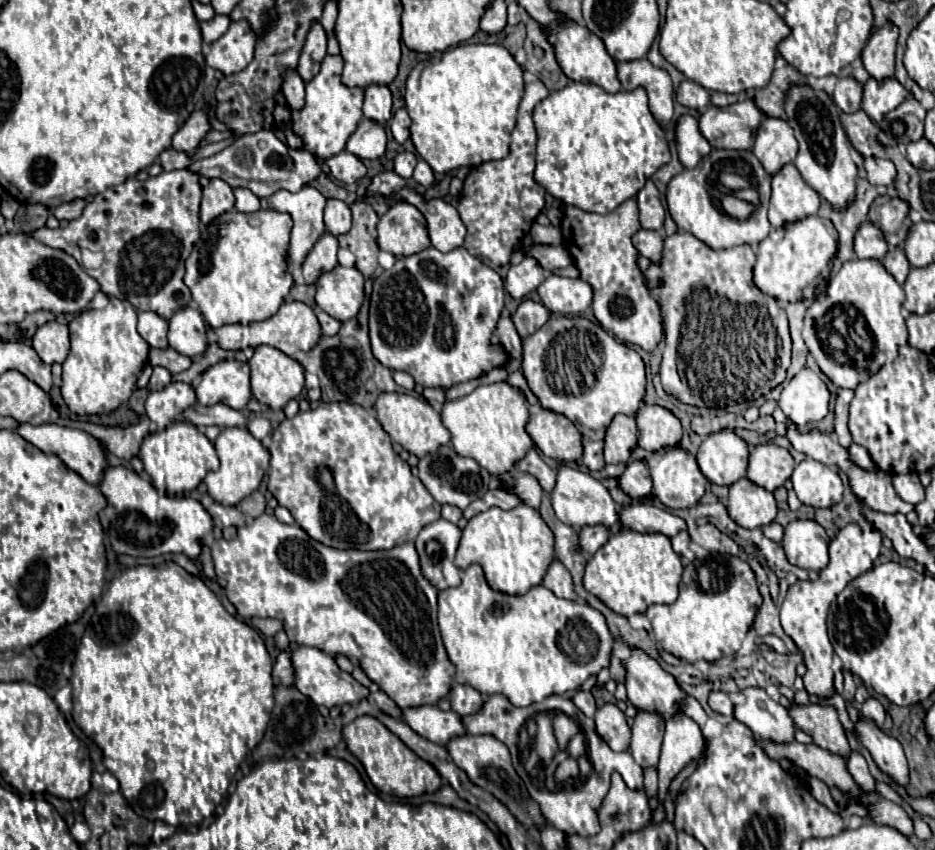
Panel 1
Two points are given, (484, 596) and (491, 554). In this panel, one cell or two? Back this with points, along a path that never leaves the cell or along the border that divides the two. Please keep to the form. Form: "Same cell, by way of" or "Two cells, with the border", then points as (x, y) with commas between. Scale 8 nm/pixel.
Two cells, with the border (461, 570), (467, 569), (473, 564), (480, 565), (488, 585), (494, 591), (499, 591), (509, 596), (524, 596), (532, 587), (542, 584)

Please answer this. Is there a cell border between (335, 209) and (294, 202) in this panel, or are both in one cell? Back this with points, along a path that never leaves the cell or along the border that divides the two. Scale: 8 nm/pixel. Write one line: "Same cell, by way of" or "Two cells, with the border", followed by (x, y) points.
Two cells, with the border (326, 231), (323, 212), (325, 209), (327, 198)

